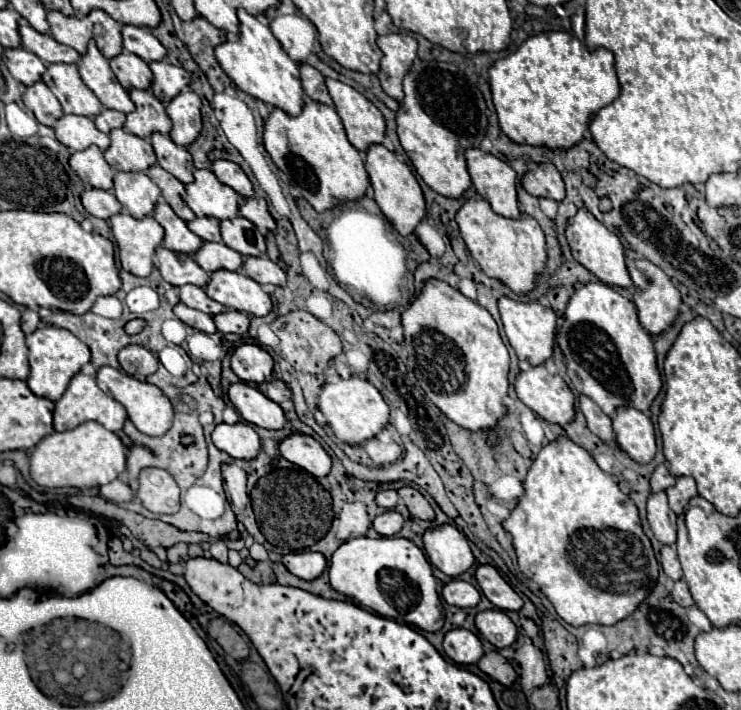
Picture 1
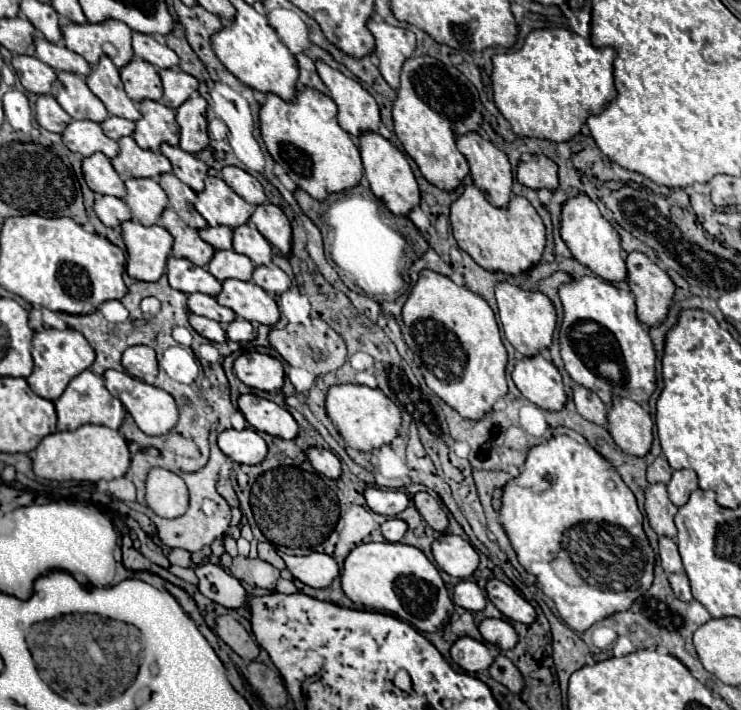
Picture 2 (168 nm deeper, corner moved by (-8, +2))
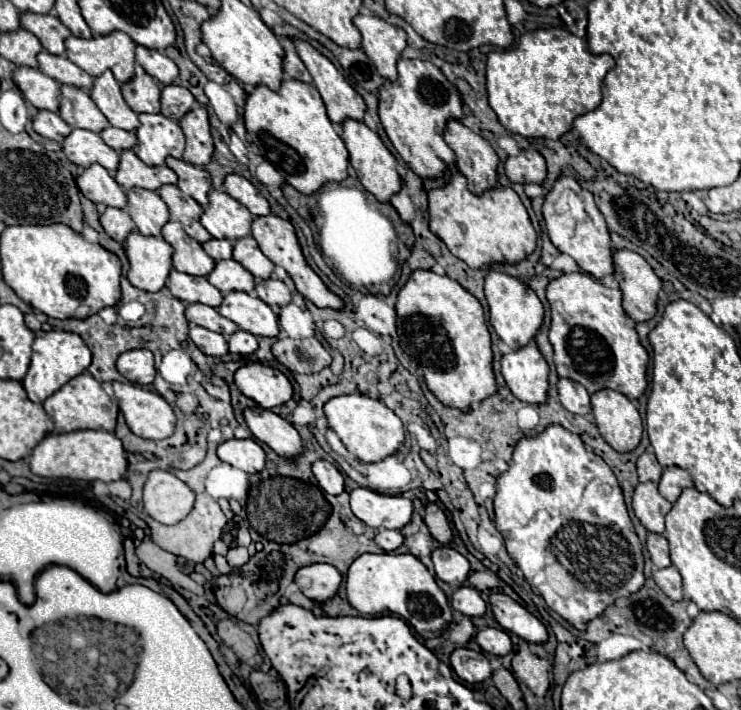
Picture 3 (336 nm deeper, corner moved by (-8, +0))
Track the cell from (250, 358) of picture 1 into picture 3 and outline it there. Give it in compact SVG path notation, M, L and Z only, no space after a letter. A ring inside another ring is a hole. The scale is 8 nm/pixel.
M247 362L241 366L235 372L235 384L247 398L265 410L281 406L293 396L293 384L289 378L281 370L261 362Z

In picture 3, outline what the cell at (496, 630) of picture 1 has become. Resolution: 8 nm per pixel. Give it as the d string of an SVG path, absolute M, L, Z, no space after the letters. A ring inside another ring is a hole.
M483 628L477 632L477 644L483 648L483 652L487 654L495 654L495 656L505 656L511 652L511 640L509 634L497 628Z

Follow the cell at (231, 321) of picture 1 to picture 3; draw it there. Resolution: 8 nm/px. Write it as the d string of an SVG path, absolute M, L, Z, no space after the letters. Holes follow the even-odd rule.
M237 330L235 334L231 334L229 338L229 352L231 354L239 354L239 356L249 356L257 350L257 338L249 332Z

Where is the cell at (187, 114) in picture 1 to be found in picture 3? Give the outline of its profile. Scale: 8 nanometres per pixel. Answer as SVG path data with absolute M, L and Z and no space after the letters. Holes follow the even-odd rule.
M195 106L189 114L181 118L179 124L187 138L183 160L191 162L193 166L209 164L213 156L213 138L211 138L207 110L203 106Z

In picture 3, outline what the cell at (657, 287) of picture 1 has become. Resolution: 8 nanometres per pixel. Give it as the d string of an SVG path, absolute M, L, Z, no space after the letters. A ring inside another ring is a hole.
M613 250L613 278L623 292L623 310L635 322L653 318L661 292L661 278L645 262L643 256L631 250Z

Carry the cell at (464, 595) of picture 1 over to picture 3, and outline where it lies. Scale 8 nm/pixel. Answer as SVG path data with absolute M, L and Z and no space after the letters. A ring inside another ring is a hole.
M473 586L457 588L451 598L451 606L465 616L483 616L487 608L481 594Z

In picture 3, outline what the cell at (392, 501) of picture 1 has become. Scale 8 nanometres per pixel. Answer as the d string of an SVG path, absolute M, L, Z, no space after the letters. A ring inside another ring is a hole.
M355 488L351 492L351 512L369 528L401 530L411 520L413 504L403 496L385 496L369 488Z

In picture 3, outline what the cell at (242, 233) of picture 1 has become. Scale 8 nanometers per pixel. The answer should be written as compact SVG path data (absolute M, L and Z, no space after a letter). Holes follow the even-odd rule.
M253 236L241 238L233 244L233 260L237 260L243 268L247 268L255 278L269 278L273 274L273 262L263 256Z

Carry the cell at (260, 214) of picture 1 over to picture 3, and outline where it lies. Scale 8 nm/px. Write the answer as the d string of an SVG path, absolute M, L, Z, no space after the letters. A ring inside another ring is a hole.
M275 214L259 216L259 218L253 220L253 234L251 234L251 236L257 240L261 252L263 252L275 266L281 266L281 268L287 270L287 274L289 274L289 276L293 278L293 282L295 282L297 292L299 292L303 298L311 300L317 308L343 310L343 306L345 306L343 300L341 300L337 294L333 294L333 292L323 284L323 280L311 270L311 266L305 262L305 256L303 256L303 252L301 252L301 246L299 246L299 242L297 242L295 228L291 226L291 222L287 222L287 220L279 218L279 216L275 216Z

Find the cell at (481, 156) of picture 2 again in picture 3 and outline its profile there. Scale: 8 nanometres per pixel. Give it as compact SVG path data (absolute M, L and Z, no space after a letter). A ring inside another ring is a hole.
M459 120L447 122L443 140L455 152L455 164L459 172L467 178L469 190L473 194L481 194L489 186L497 184L499 158L487 140L471 132Z

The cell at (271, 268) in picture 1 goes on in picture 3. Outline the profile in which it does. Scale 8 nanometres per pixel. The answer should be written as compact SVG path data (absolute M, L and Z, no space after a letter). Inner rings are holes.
M277 278L259 280L257 286L255 286L255 292L269 306L285 306L285 304L291 302L289 288L285 286L285 282L281 282Z

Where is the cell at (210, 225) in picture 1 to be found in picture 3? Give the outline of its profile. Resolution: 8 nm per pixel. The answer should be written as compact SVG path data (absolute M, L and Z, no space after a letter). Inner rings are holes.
M211 238L209 242L203 244L203 250L205 250L215 262L219 262L219 260L229 260L231 254L233 254L233 244L227 242L227 240L215 240L215 238Z

